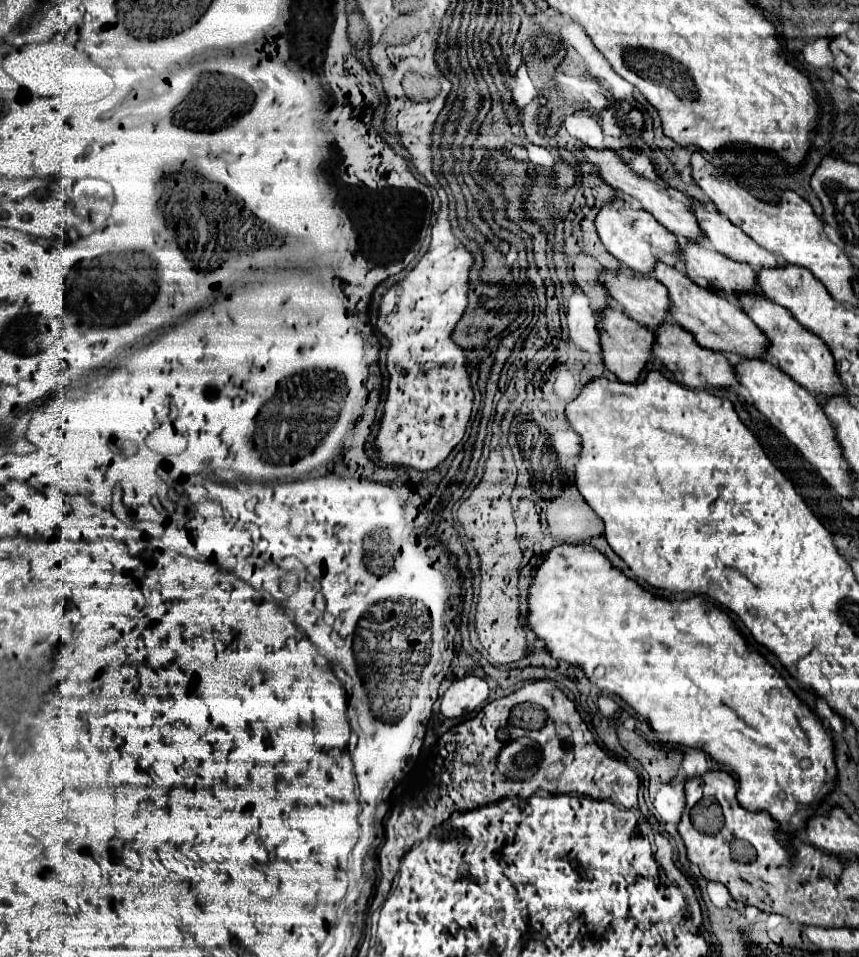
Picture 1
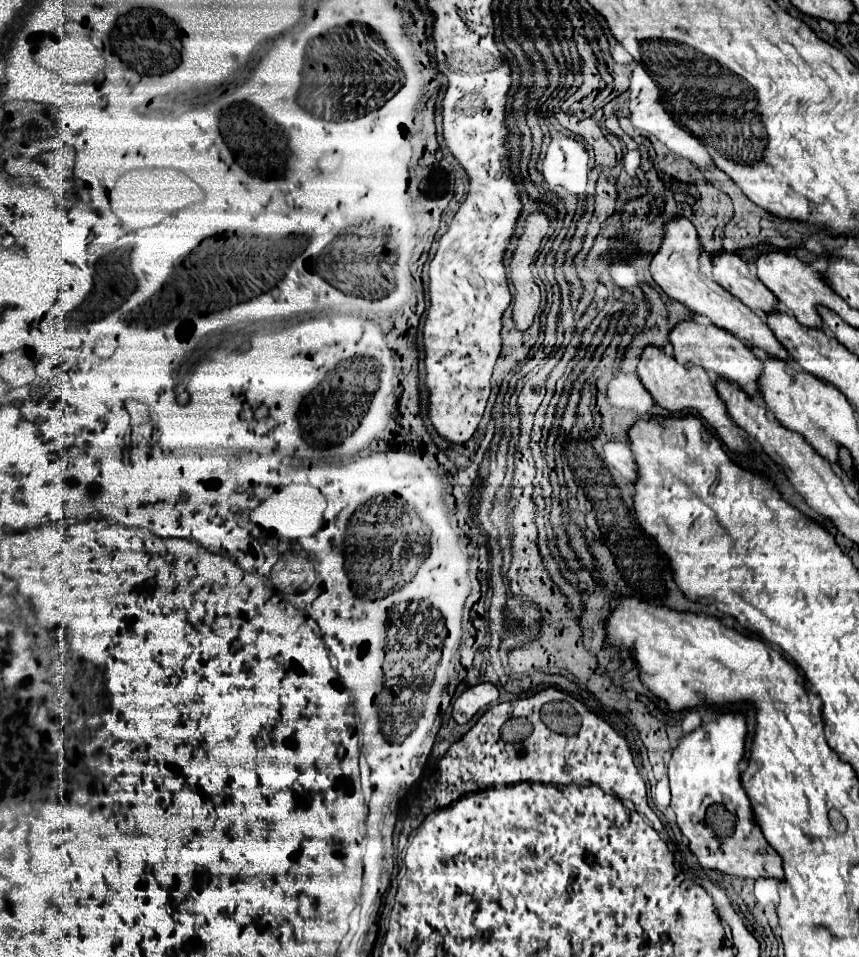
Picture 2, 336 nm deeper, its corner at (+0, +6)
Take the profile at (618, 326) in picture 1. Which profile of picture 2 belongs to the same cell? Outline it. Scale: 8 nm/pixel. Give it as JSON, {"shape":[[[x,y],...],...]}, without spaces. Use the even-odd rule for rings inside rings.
{"shape":[[[645,346],[641,356],[639,356],[637,374],[639,374],[641,382],[643,382],[643,386],[647,388],[647,392],[653,396],[653,400],[661,408],[665,408],[669,412],[689,412],[689,410],[695,410],[703,418],[707,418],[707,422],[717,430],[717,434],[731,448],[731,452],[735,452],[735,454],[749,452],[749,444],[739,436],[737,426],[725,414],[725,404],[721,402],[721,398],[715,392],[713,378],[709,378],[709,374],[703,368],[679,366],[673,356],[663,352],[663,348]]]}

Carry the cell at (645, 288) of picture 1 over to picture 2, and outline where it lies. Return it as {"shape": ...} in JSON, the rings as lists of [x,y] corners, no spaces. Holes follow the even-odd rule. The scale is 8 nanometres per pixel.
{"shape":[[[685,320],[685,322],[677,322],[671,330],[669,330],[669,342],[673,344],[675,350],[675,360],[677,362],[691,362],[697,364],[709,372],[713,372],[715,376],[721,378],[729,378],[735,384],[739,384],[749,396],[757,394],[757,378],[761,374],[761,362],[759,358],[741,342],[737,340],[733,334],[725,332],[723,328],[717,328],[715,324],[697,324],[695,320]]]}

